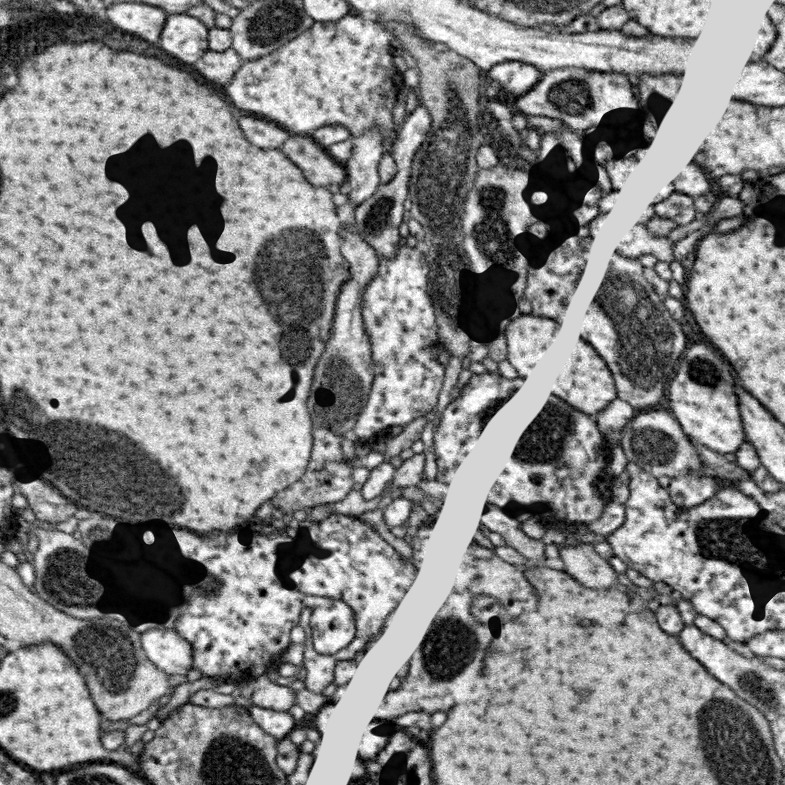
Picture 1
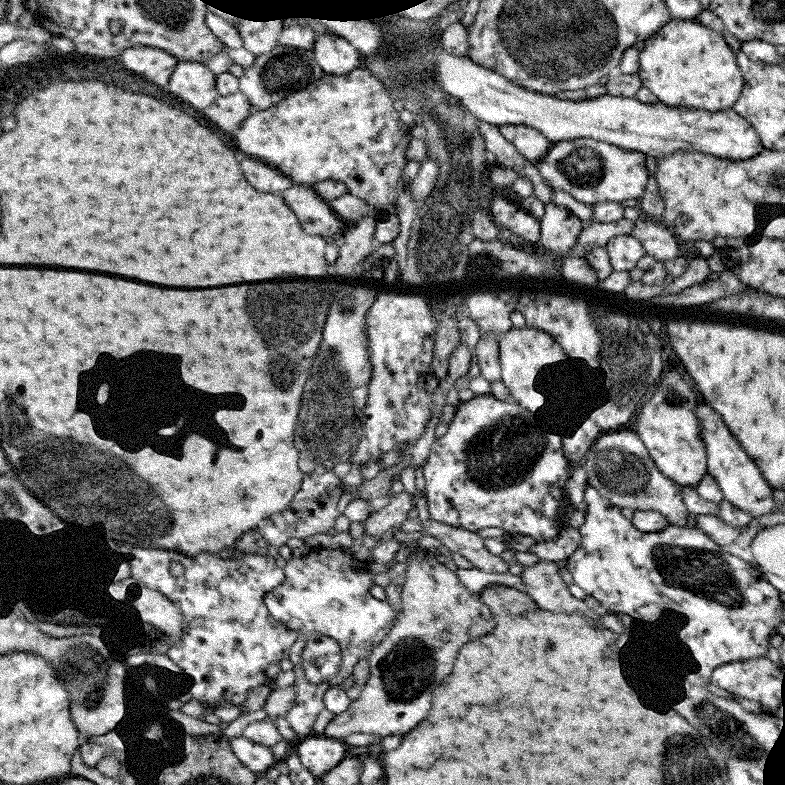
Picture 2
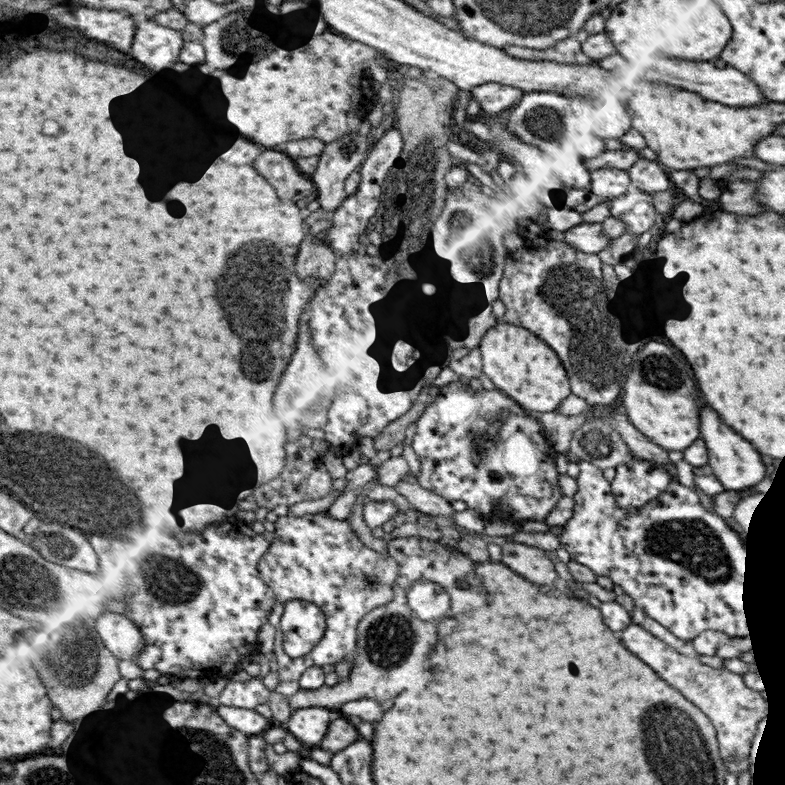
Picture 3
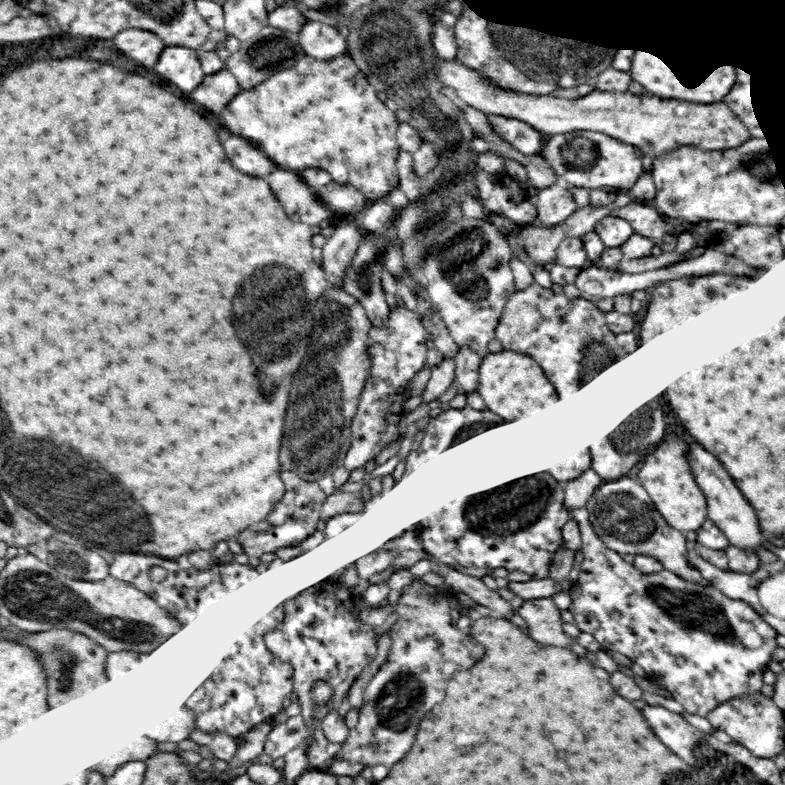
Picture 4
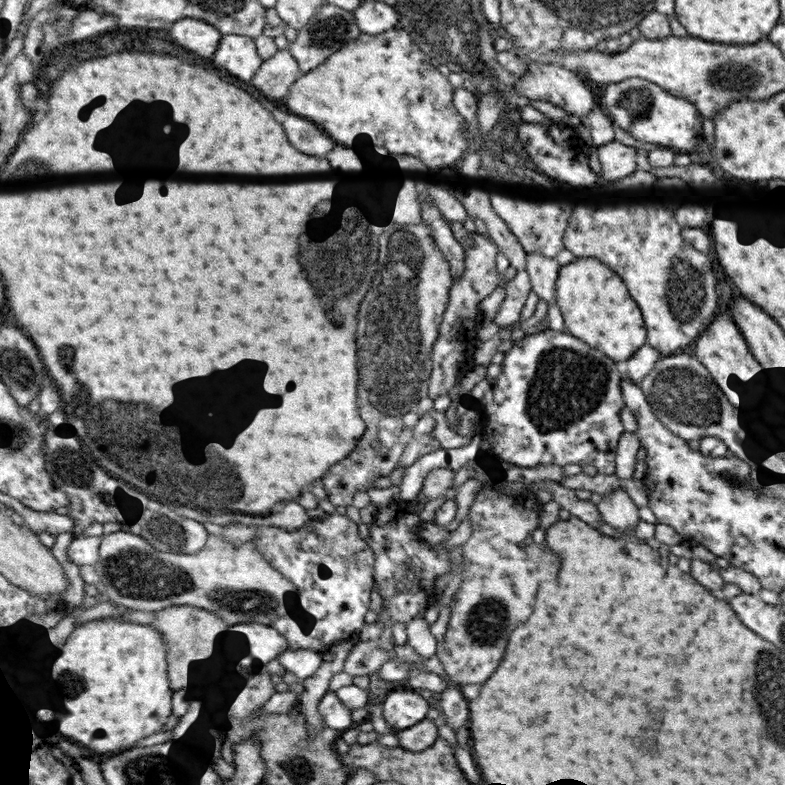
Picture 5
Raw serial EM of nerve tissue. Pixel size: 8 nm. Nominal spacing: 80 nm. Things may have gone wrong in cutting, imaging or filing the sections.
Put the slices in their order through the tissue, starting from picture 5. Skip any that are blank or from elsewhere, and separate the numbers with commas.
5, 4, 2, 1, 3

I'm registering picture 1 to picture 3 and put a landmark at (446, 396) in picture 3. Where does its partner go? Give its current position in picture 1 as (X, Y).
(470, 390)

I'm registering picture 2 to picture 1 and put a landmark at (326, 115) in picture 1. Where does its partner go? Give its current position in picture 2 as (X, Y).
(329, 166)

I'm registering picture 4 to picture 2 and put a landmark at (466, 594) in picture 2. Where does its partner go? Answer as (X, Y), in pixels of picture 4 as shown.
(460, 627)

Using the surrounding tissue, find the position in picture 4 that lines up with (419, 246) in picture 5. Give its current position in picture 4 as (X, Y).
(353, 321)

